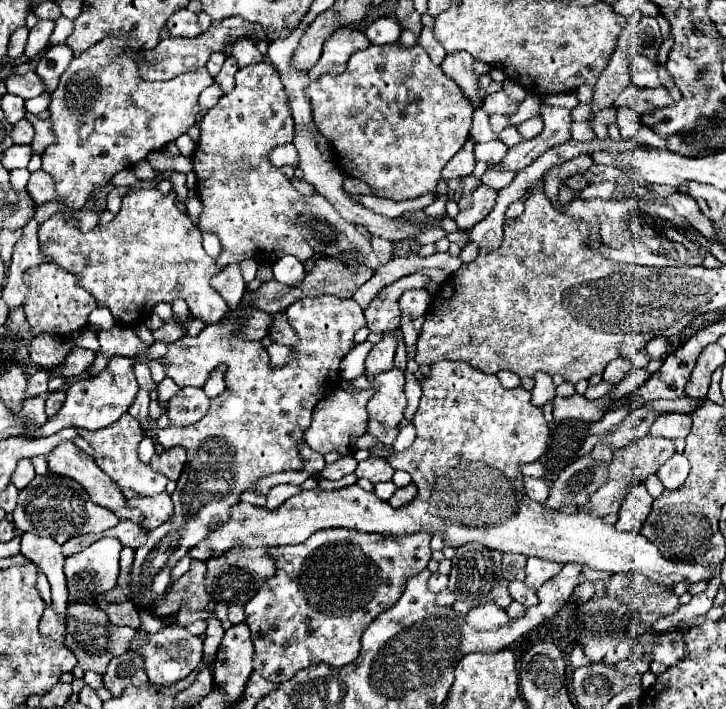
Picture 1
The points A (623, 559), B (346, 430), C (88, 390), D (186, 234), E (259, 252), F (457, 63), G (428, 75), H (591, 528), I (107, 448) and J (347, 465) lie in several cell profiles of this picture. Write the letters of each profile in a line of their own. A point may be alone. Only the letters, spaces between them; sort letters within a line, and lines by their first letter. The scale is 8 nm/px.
A H
B
C
D
E
F
G
I
J

